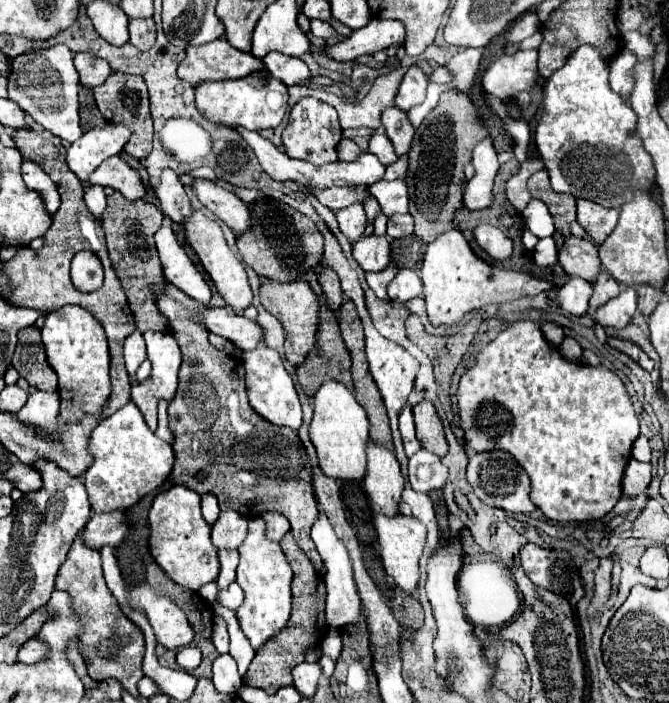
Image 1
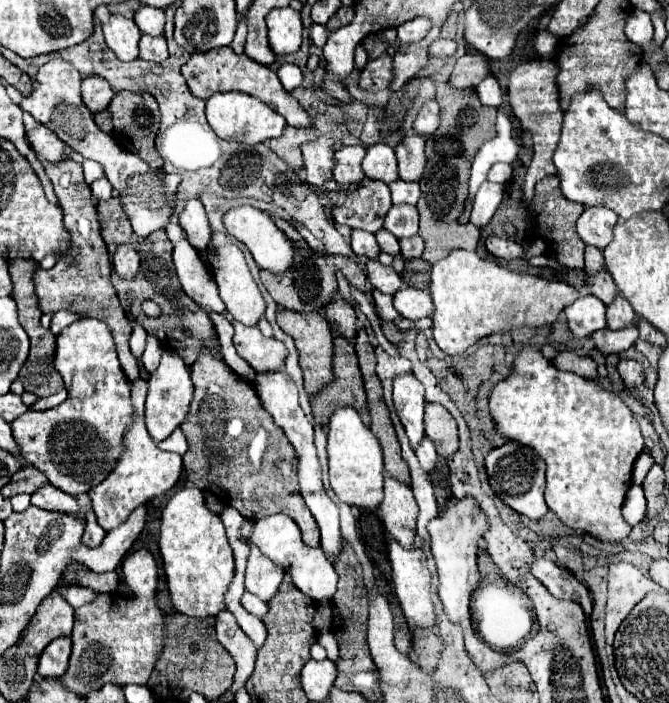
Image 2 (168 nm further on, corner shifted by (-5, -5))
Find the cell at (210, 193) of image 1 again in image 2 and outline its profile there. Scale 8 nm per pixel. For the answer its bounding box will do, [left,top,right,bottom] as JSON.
[225,206,295,274]

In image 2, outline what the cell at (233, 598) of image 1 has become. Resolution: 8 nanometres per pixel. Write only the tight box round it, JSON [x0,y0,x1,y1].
[241,592,267,618]

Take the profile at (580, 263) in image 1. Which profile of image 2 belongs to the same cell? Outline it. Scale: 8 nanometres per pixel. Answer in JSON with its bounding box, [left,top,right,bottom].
[589,270,617,304]

